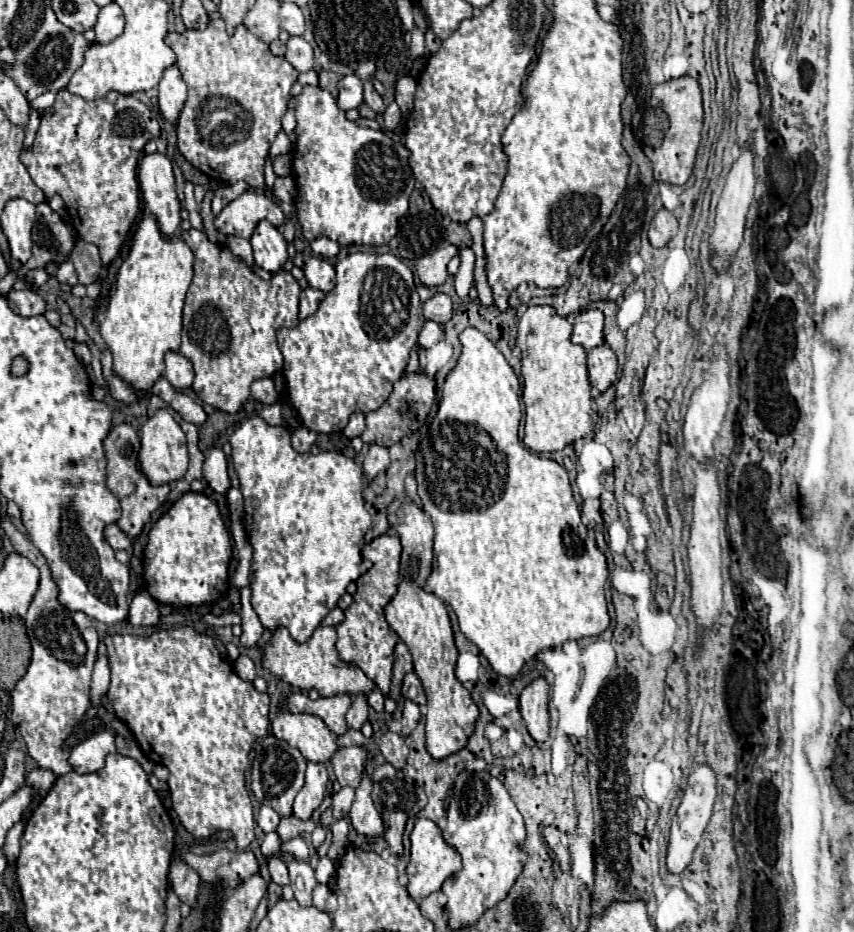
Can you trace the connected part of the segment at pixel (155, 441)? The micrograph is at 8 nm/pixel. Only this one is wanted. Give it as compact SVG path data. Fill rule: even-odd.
M158 410L152 418L148 418L148 422L140 430L138 466L152 486L170 484L186 474L186 468L188 468L186 436L184 436L182 428L176 424L176 420L166 410Z

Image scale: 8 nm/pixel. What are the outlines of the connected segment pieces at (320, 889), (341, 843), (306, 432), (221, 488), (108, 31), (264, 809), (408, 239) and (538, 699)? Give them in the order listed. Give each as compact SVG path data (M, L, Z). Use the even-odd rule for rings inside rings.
M316 884L314 888L314 906L318 906L320 910L326 910L326 900L328 900L330 892L324 884Z
M336 820L331 826L330 830L333 834L332 844L330 850L328 850L327 856L338 864L346 846L348 846L348 822L346 820Z
M300 426L300 428L296 428L296 430L292 432L292 448L294 448L296 452L310 452L316 436L318 436L318 434L316 434L314 430L310 430L310 428L306 428L306 426Z
M212 448L204 460L204 480L218 494L226 494L230 490L230 478L226 470L226 456L220 448Z
M110 2L108 6L104 6L98 14L98 22L94 26L96 32L96 44L108 44L112 40L116 40L124 30L124 14L122 8L116 2Z
M260 806L260 812L258 812L258 826L264 830L264 832L274 832L278 822L280 822L280 816L270 808L270 806Z
M416 188L410 196L410 208L400 218L398 226L398 252L402 258L418 260L434 252L446 240L446 228L442 214L432 206L422 188Z
M536 678L532 684L528 684L520 694L520 714L526 722L526 728L530 736L536 742L548 740L548 692L550 686L544 678Z

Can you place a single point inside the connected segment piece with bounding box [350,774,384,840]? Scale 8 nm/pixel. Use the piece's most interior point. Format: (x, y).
(365, 818)

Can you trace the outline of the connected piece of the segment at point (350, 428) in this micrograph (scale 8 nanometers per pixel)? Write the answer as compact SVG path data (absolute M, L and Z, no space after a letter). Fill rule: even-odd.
M354 412L352 416L350 416L350 422L348 422L348 426L344 428L344 434L348 436L348 438L354 438L354 436L360 436L362 434L362 430L364 430L364 414L362 412Z

